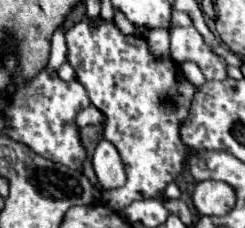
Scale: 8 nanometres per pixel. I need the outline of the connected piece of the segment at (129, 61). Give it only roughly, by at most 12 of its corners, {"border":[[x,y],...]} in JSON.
{"border":[[88,18],[68,62],[108,118],[122,212],[182,170],[196,86],[144,38]]}

